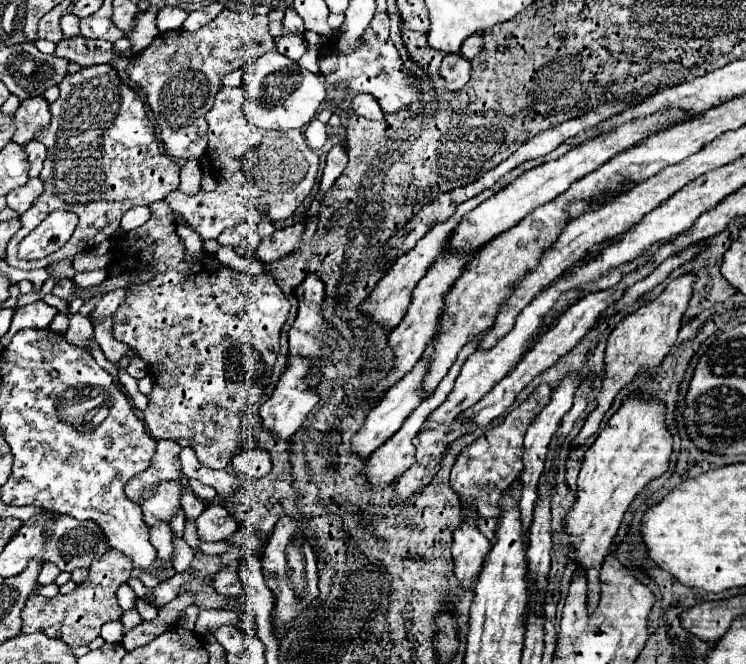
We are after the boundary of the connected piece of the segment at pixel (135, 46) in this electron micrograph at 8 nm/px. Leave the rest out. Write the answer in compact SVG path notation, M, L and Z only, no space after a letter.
M148 1L138 3L138 21L134 31L130 33L132 39L132 53L142 53L142 49L148 49L154 37L160 33L156 27L156 9L148 5Z

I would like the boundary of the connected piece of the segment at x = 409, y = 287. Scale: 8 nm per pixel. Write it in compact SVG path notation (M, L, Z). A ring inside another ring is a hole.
M538 157L538 159L534 159L534 161L522 163L518 169L506 173L506 175L502 177L502 181L498 181L498 185L494 185L492 189L482 191L478 197L474 197L474 201L464 201L464 203L454 211L454 215L452 215L450 219L446 219L444 223L434 225L434 227L416 243L416 247L410 249L410 253L406 253L406 255L402 255L402 257L398 257L398 259L394 261L394 265L392 265L392 267L388 269L388 273L378 281L376 289L370 293L370 299L368 299L366 303L362 303L362 313L370 315L370 317L372 317L374 321L378 321L382 327L394 329L394 327L402 321L402 317L406 315L406 309L408 309L408 305L410 305L410 293L414 291L414 285L418 285L418 281L426 275L426 269L436 261L436 257L440 257L440 255L444 255L444 253L448 251L450 237L454 235L454 229L460 225L462 217L464 217L468 211L472 211L476 205L480 205L482 201L486 201L486 199L490 199L492 195L496 195L502 187L506 187L508 183L512 183L516 177L520 177L522 173L526 173L526 171L530 171L530 169L542 165L542 163L544 163L542 157Z

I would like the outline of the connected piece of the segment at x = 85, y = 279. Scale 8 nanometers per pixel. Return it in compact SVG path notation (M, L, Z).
M94 269L94 271L82 271L82 273L76 273L74 275L74 283L84 289L84 291L90 291L98 285L102 285L104 281L108 279L108 273L106 269Z

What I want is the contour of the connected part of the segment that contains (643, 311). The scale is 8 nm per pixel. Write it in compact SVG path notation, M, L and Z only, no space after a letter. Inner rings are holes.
M684 273L680 277L676 277L674 281L670 281L670 285L650 303L642 305L640 309L636 309L634 313L626 315L610 333L608 337L608 347L606 347L606 373L604 373L604 381L602 381L602 389L598 393L598 407L596 411L590 413L590 417L586 419L582 431L578 433L578 437L572 441L572 445L582 445L592 433L598 431L598 425L604 417L604 413L612 407L614 397L618 395L618 391L630 383L634 379L634 375L640 369L648 369L650 373L654 373L654 369L662 363L662 359L668 355L668 351L672 349L676 335L680 331L682 325L682 315L692 299L692 289L694 283L698 281L698 277L694 273Z

